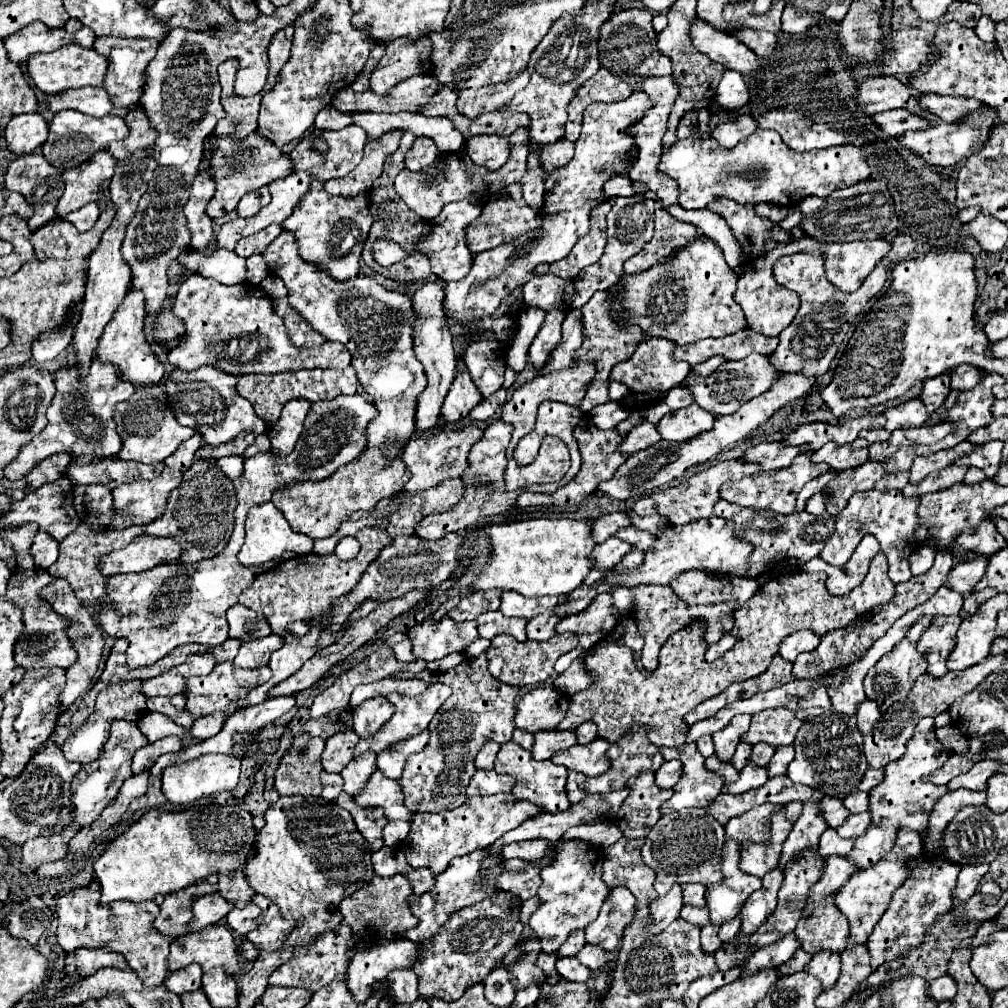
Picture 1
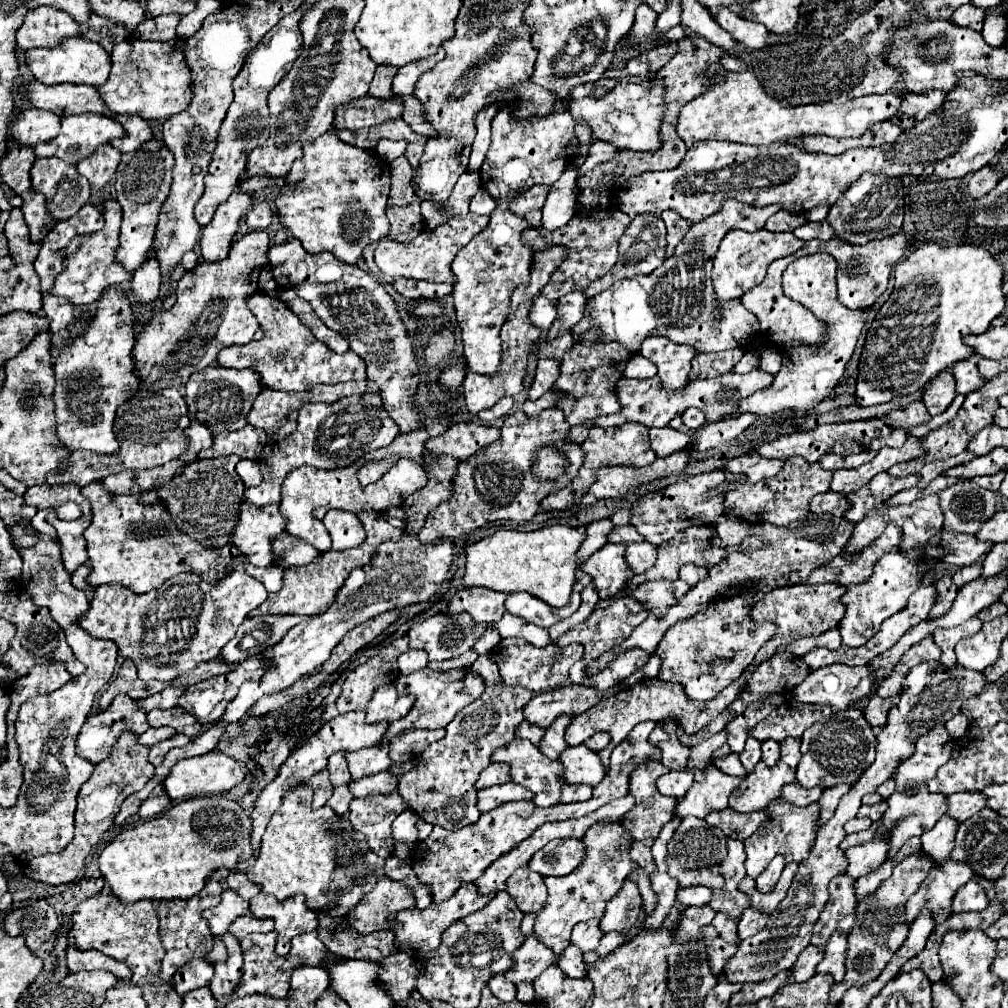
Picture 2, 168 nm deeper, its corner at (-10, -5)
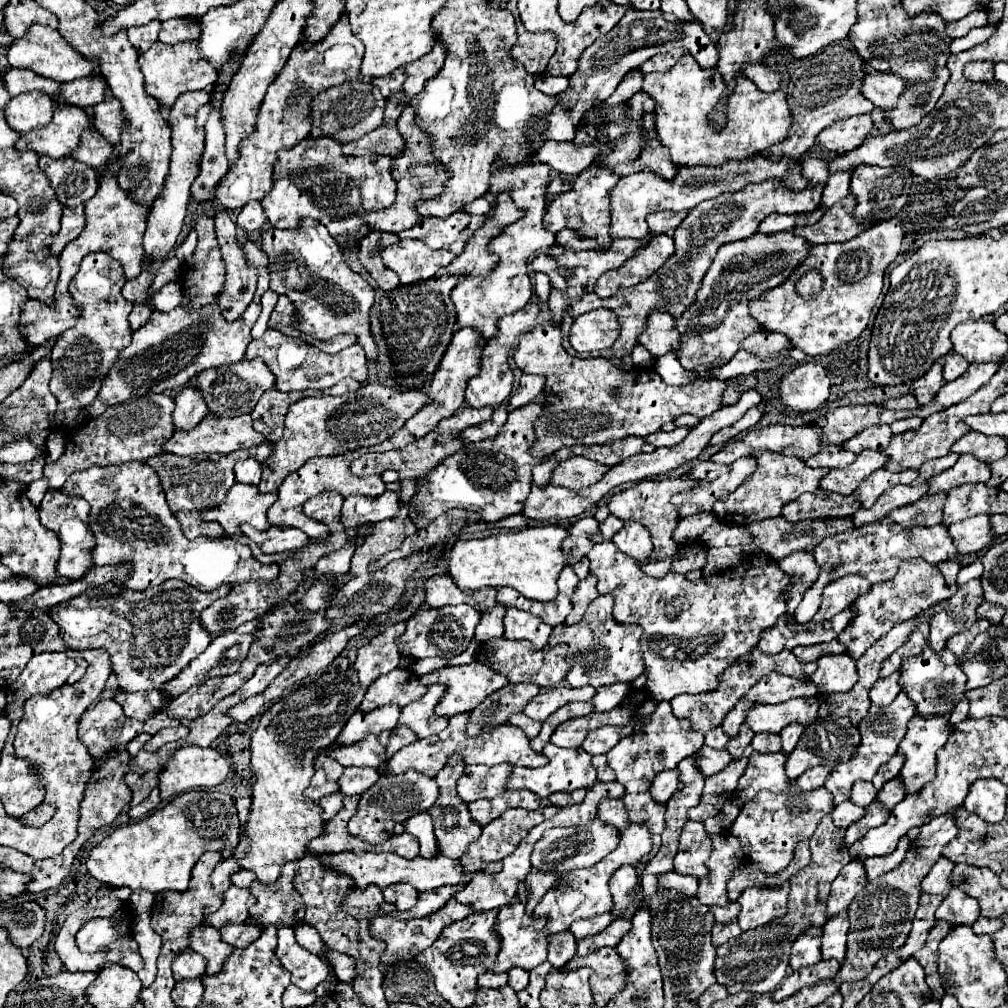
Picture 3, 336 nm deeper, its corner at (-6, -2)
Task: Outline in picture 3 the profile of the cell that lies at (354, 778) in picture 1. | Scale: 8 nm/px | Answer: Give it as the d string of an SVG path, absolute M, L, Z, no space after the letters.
M391 732L383 734L369 734L361 742L353 746L341 746L327 750L331 758L335 758L343 766L359 766L359 768L379 768L387 760L387 742L389 742Z

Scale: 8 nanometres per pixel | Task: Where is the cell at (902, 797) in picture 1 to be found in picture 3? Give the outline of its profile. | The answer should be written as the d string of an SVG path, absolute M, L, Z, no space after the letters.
M949 714L945 716L933 716L933 718L921 718L921 716L913 716L909 726L907 726L907 734L903 738L903 742L899 744L899 754L903 756L903 768L899 772L899 778L903 782L903 790L905 794L917 794L931 778L935 778L935 754L937 750L947 742L951 732L949 726Z

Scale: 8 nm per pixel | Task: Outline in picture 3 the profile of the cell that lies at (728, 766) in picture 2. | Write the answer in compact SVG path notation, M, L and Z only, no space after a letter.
M703 746L699 750L699 770L705 774L705 776L711 776L711 774L717 774L719 770L723 770L729 762L731 762L731 754L727 750L713 750L709 746Z

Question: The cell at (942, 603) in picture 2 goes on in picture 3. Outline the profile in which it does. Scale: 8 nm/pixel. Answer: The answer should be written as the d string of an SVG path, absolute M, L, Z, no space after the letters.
M947 560L947 562L941 562L939 564L939 570L943 572L947 586L953 586L955 584L955 576L961 570L961 564L957 560Z

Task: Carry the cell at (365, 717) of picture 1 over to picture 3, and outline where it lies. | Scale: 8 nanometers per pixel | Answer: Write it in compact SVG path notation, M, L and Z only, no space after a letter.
M395 668L391 674L385 674L383 678L377 678L375 684L369 686L361 710L371 712L375 708L387 706L387 704L397 704L397 706L407 706L409 702L415 702L419 696L427 692L427 686L417 682L417 674L405 668Z

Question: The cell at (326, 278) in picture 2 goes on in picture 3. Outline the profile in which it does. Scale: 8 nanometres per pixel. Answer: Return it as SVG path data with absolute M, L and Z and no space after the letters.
M303 220L297 230L269 228L261 236L261 248L269 256L271 290L291 298L297 306L303 332L319 340L329 340L337 334L355 334L357 344L365 348L367 356L377 356L377 344L369 324L369 310L375 302L375 290L361 274L349 268L335 238L323 224Z

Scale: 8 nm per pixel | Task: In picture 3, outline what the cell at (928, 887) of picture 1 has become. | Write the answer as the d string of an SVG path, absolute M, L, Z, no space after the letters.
M941 856L935 866L931 868L931 872L923 878L921 882L921 892L923 894L939 894L939 896L947 896L951 886L951 870L953 870L955 862L951 862L949 858Z

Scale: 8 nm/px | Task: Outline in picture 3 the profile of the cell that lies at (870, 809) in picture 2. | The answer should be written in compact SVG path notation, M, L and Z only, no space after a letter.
M893 778L893 780L889 780L889 782L883 786L883 790L877 794L875 802L883 804L883 808L891 810L891 808L893 808L897 802L901 802L903 798L905 798L905 792L903 792L903 788L901 788L901 780L899 780L899 778Z

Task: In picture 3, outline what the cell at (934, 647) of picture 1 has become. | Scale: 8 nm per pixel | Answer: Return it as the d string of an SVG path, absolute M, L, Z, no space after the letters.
M971 580L965 586L959 586L955 596L951 596L949 600L951 608L935 614L935 618L929 622L931 624L929 646L935 652L945 650L947 638L959 634L961 630L967 630L971 624L977 622L975 610L981 602L983 602L983 590L979 580Z

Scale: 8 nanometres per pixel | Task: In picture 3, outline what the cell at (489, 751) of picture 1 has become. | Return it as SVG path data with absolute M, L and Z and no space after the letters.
M511 764L467 766L463 778L457 780L457 792L465 802L473 802L479 798L495 798L507 790L507 778L511 776L511 770Z

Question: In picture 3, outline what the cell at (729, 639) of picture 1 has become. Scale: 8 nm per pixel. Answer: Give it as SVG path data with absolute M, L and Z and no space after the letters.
M611 540L599 542L591 548L587 554L591 562L591 574L597 576L597 590L599 594L613 594L615 596L615 608L613 618L617 622L635 622L643 628L643 660L645 660L645 674L647 682L645 688L655 696L657 702L671 700L677 694L701 694L701 692L713 692L719 688L719 674L733 666L739 658L743 658L747 652L751 652L761 634L775 626L779 616L787 612L785 598L779 594L789 586L787 574L777 566L777 562L771 562L769 556L751 556L751 560L741 562L737 568L731 568L727 572L719 572L709 576L707 580L685 580L683 574L667 574L665 578L651 578L645 576L639 564L623 554Z

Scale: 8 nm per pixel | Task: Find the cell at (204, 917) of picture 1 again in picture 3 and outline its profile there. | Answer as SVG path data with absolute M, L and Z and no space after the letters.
M231 886L225 896L223 896L223 904L221 908L215 912L215 914L209 914L205 918L207 924L215 926L215 928L221 928L225 926L227 922L245 922L249 918L247 910L249 906L255 902L255 898L251 896L251 892L247 888L237 888L237 886Z

